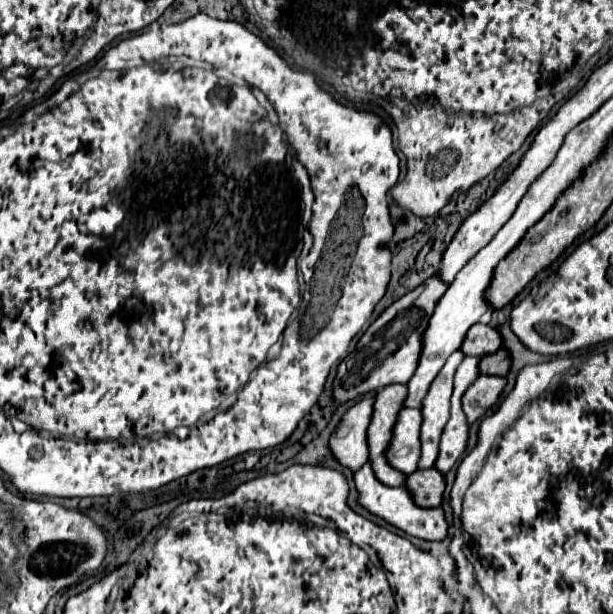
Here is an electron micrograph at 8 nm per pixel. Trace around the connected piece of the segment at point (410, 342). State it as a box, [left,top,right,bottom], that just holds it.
[334,275,448,403]

